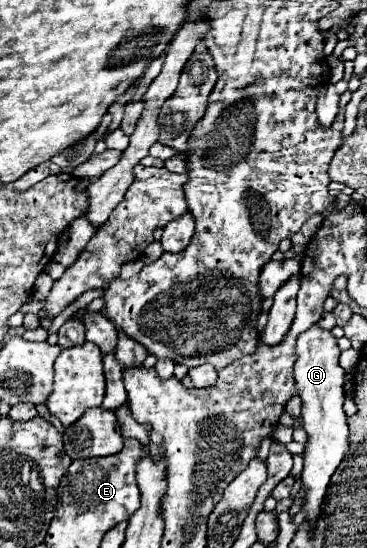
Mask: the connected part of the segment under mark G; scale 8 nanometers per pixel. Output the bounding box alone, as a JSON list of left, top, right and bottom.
[294,323,348,525]

